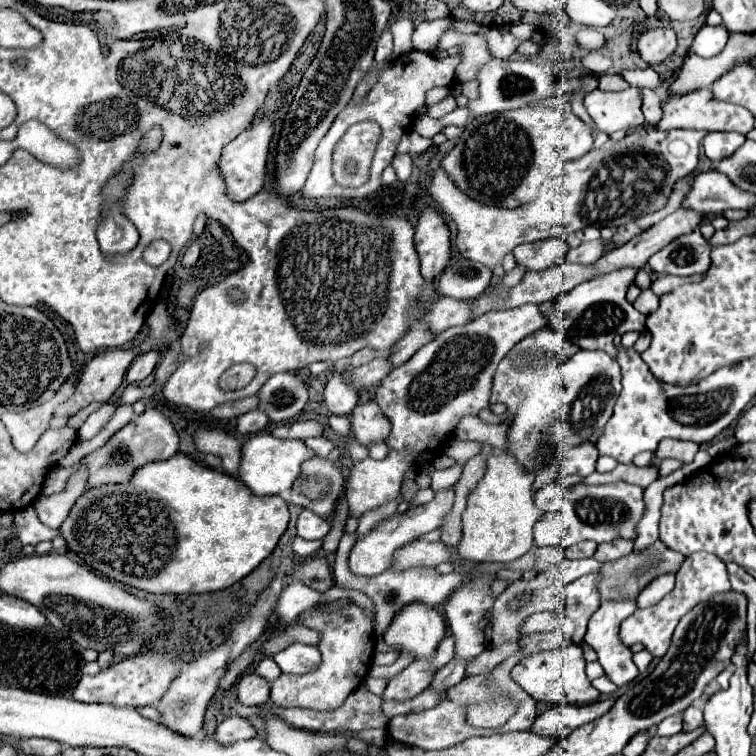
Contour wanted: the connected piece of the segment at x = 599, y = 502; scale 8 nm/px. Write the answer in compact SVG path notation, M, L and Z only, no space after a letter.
M558 482L546 484L536 492L536 506L544 510L544 516L538 520L534 528L534 542L536 546L560 546L568 548L582 540L594 540L596 544L614 540L616 536L632 538L634 540L634 526L638 524L644 512L642 500L644 488L616 482L616 484L576 484L566 488Z

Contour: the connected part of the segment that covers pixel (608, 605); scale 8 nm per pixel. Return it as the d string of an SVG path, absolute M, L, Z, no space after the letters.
M632 600L632 602L602 602L600 608L592 614L592 618L590 618L590 622L588 622L586 636L584 636L584 642L590 644L590 646L596 650L598 662L602 664L606 676L608 676L616 686L620 686L620 688L628 686L628 684L640 674L638 668L636 668L634 662L632 662L632 652L630 652L630 648L624 646L624 644L620 642L620 638L618 638L618 628L620 628L622 620L624 620L628 614L632 614L634 610L636 610L636 602L634 602L634 600Z

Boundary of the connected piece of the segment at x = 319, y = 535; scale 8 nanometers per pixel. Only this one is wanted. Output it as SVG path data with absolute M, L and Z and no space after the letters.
M302 510L298 518L298 536L304 540L322 540L330 532L330 522L310 510Z

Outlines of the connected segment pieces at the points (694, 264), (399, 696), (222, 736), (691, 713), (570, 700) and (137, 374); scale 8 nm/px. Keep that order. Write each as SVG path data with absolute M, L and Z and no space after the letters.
M700 230L676 238L672 244L656 252L648 264L656 274L694 276L710 268L710 244L704 240Z
M446 636L432 658L424 660L414 660L408 668L404 668L400 674L390 678L386 690L384 690L384 700L404 700L418 696L422 690L426 690L434 678L434 674L446 666L454 656L454 640L452 636Z
M230 716L216 728L216 740L220 742L236 742L236 740L250 740L256 738L256 728L250 724L250 720L240 716Z
M698 704L690 706L686 712L684 712L684 732L694 732L696 728L704 726L704 718L702 718L702 708Z
M562 646L554 652L542 652L536 656L530 656L522 664L518 664L512 670L512 678L516 684L520 684L536 702L544 704L588 704L594 702L600 692L590 684L590 680L584 674L584 658L582 648L576 646Z
M152 350L152 352L146 352L146 354L138 356L138 358L130 364L130 368L128 368L128 372L126 372L126 380L128 380L130 384L144 380L144 378L156 368L158 360L160 360L160 352L158 352L158 350Z

